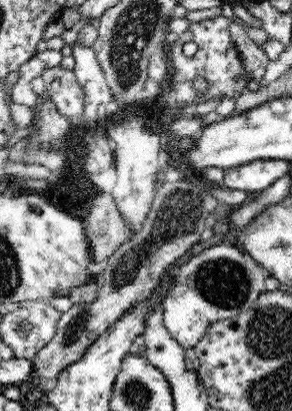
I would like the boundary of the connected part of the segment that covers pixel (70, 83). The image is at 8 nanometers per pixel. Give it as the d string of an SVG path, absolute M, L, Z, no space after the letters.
M57 65L44 69L41 77L61 114L71 119L82 116L85 97L74 71Z

